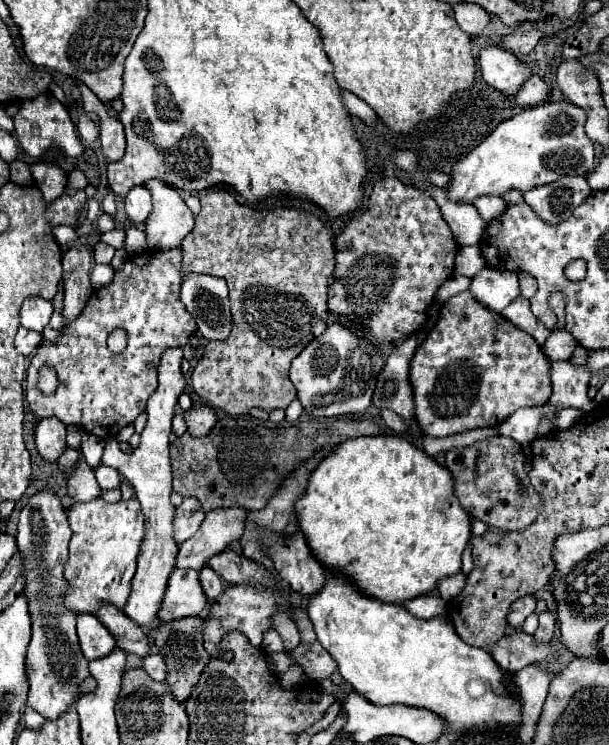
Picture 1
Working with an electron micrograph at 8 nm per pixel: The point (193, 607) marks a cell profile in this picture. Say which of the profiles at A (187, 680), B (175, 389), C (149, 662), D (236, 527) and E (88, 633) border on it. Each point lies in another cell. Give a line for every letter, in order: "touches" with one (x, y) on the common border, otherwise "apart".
A: touches (180, 618)
B: touches (163, 594)
C: apart
D: touches (187, 568)
E: apart

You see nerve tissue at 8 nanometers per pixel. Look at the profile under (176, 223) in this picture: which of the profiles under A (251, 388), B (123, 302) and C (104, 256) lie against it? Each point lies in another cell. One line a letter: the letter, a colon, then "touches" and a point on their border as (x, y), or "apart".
A: touches (189, 232)
B: touches (164, 250)
C: apart

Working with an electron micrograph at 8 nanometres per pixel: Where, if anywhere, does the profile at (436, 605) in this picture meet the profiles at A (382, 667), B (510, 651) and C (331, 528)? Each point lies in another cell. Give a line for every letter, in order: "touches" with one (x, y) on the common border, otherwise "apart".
A: touches (419, 616)
B: apart
C: touches (414, 597)

